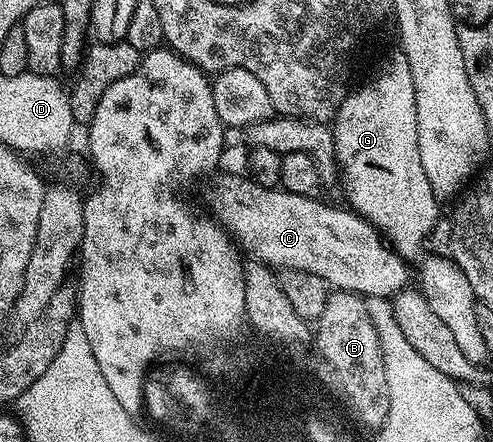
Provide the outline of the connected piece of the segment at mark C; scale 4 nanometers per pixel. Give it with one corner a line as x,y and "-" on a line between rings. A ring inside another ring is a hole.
223,175
211,187
207,195
207,203
211,206
210,214
220,227
235,240
244,252
259,258
260,264
272,269
287,271
304,271
321,277
328,288
351,291
373,299
390,300
408,286
413,279
413,271
408,260
400,257
395,248
376,231
375,226
367,219
362,219
354,211
343,207
330,207
322,203
322,198
301,197
297,193
289,193
274,187
257,185
249,177
239,175

